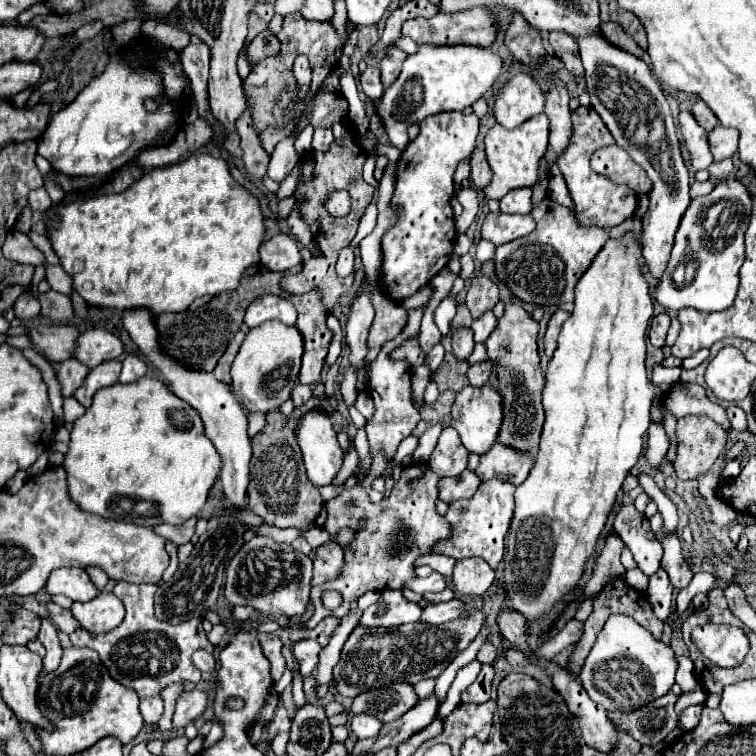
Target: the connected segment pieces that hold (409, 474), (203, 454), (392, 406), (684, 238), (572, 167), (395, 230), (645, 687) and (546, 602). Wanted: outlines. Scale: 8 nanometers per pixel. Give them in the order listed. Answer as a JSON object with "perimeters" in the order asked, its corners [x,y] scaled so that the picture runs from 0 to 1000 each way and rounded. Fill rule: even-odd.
{"perimeters":[[[[544,614],[544,616],[538,616],[538,619],[533,622],[530,635],[522,640],[517,656],[515,656],[512,661],[507,661],[504,667],[491,667],[491,664],[485,661],[483,648],[475,646],[475,638],[472,638],[472,643],[470,643],[467,648],[451,651],[448,656],[443,656],[440,661],[435,661],[435,664],[430,667],[430,672],[433,672],[430,701],[433,701],[438,709],[443,709],[451,698],[462,696],[462,698],[470,701],[470,712],[467,712],[467,717],[456,725],[456,749],[454,749],[451,759],[448,759],[443,767],[435,767],[435,770],[430,770],[430,772],[425,772],[425,775],[417,775],[417,778],[411,780],[411,794],[417,796],[417,812],[414,812],[414,817],[406,823],[406,831],[414,831],[414,828],[422,825],[430,815],[438,815],[438,812],[446,815],[446,817],[454,817],[454,815],[462,810],[464,794],[472,794],[472,791],[475,791],[480,783],[485,783],[485,780],[509,780],[512,775],[515,775],[515,778],[528,778],[528,775],[533,775],[533,770],[536,770],[538,765],[546,765],[546,762],[549,762],[549,757],[546,757],[546,743],[549,743],[549,738],[557,735],[557,733],[570,730],[573,720],[578,720],[583,712],[591,712],[594,704],[597,704],[597,698],[591,698],[591,690],[586,688],[586,683],[575,677],[575,664],[581,661],[581,659],[578,659],[578,653],[581,653],[581,651],[578,651],[578,638],[581,638],[581,632],[570,624],[570,619],[567,619],[565,614]],[[478,683],[485,685],[485,693],[483,693],[483,696],[475,696],[475,685],[478,685]],[[430,780],[446,780],[446,783],[451,783],[454,796],[451,796],[451,802],[448,802],[446,807],[433,807],[433,804],[427,802],[425,786],[427,786]]],[[[192,497],[173,508],[155,505],[126,519],[120,540],[97,558],[83,619],[89,624],[89,651],[107,675],[134,685],[208,696],[213,690],[242,693],[266,677],[274,653],[292,624],[292,606],[279,582],[269,577],[263,548],[250,534],[237,529],[216,505]],[[184,664],[197,664],[200,675],[205,672],[205,677],[176,683]]],[[[557,407],[544,410],[536,437],[525,447],[520,447],[512,455],[507,455],[499,476],[491,479],[491,497],[485,503],[485,519],[493,526],[496,540],[499,540],[496,550],[491,556],[485,556],[485,561],[483,561],[485,582],[488,582],[488,590],[491,590],[491,603],[499,603],[501,598],[507,598],[507,603],[512,608],[517,608],[522,603],[522,598],[525,598],[528,585],[533,579],[538,579],[549,569],[552,558],[557,556],[554,542],[544,532],[544,484],[541,484],[541,479],[520,479],[517,476],[517,466],[525,458],[530,458],[536,450],[541,450],[549,442],[554,442],[557,418],[560,418],[560,410]]],[[[962,235],[951,241],[940,257],[914,265],[914,275],[909,275],[901,299],[896,304],[888,344],[882,349],[874,373],[864,386],[864,394],[882,410],[917,405],[930,413],[948,413],[964,407],[972,397],[975,378],[978,378],[978,354],[983,349],[983,328],[985,328],[983,312],[991,296],[991,283],[993,283],[993,257],[988,246],[972,235]]],[[[766,140],[763,146],[755,148],[755,159],[758,159],[758,177],[753,183],[753,193],[739,206],[737,220],[750,241],[753,259],[761,272],[758,283],[769,299],[792,299],[798,304],[806,304],[808,299],[816,299],[837,286],[843,275],[843,257],[832,246],[811,243],[806,235],[784,228],[779,220],[779,209],[790,196],[811,190],[811,180],[803,175],[798,159],[792,159],[792,151],[782,140],[779,143]]],[[[586,148],[586,153],[560,159],[554,180],[533,198],[525,214],[522,257],[517,262],[517,272],[525,280],[525,294],[509,307],[504,320],[507,349],[501,384],[520,399],[546,392],[591,352],[604,317],[602,286],[597,275],[597,262],[602,254],[599,230],[604,217],[626,201],[631,177],[634,156],[628,151]]],[[[816,812],[808,815],[792,836],[766,897],[779,923],[800,934],[800,939],[837,942],[840,937],[880,921],[893,905],[893,889],[893,862],[874,847],[866,847],[853,831],[840,825],[840,820]]],[[[835,307],[800,320],[761,378],[761,407],[745,429],[739,458],[721,489],[721,561],[713,603],[697,635],[681,648],[681,680],[671,733],[665,738],[671,802],[700,812],[700,817],[713,817],[763,775],[774,743],[784,733],[790,712],[800,698],[816,648],[851,598],[853,571],[861,561],[861,532],[877,519],[858,505],[853,492],[856,434],[864,421],[864,397],[858,373],[848,362],[848,352],[853,349],[848,328],[848,317]]]]}

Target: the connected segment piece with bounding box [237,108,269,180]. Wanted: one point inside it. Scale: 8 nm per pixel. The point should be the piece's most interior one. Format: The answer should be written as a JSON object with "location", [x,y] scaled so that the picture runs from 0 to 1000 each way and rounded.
{"location":[337,212]}

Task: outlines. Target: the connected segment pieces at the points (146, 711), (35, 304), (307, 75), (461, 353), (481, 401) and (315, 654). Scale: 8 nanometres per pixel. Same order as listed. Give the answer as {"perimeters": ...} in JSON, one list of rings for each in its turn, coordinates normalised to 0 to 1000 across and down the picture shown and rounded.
{"perimeters":[[[[192,923],[184,931],[184,942],[194,958],[208,958],[216,944],[216,926],[213,923]]],[[[36,389],[36,392],[25,392],[25,397],[20,399],[20,415],[22,415],[22,421],[30,423],[30,426],[52,418],[52,410],[54,410],[52,397],[44,394],[44,392],[38,392],[38,389]]],[[[396,73],[390,78],[388,98],[396,116],[396,130],[399,130],[407,122],[411,110],[411,89],[403,73]]],[[[604,434],[599,439],[599,468],[604,476],[618,479],[618,474],[626,466],[626,458],[628,458],[628,450],[626,450],[626,439],[620,434]]],[[[615,511],[607,521],[604,529],[599,534],[597,542],[597,558],[594,563],[604,569],[604,574],[610,577],[612,590],[626,598],[626,601],[639,601],[649,593],[649,587],[657,582],[657,571],[660,571],[660,561],[665,553],[665,542],[663,542],[663,524],[660,519],[655,519],[652,511],[639,511],[639,513],[626,513],[626,511]]],[[[398,847],[388,852],[388,868],[396,876],[396,889],[401,894],[409,894],[419,884],[419,870],[422,870],[425,854],[417,847]]]]}

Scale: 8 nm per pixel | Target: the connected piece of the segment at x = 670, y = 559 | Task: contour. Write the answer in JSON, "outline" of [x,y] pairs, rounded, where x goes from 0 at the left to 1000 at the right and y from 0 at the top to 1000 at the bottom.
{"outline":[[[866,677],[861,685],[858,685],[858,693],[861,693],[861,701],[866,706],[866,712],[874,717],[880,733],[877,733],[877,751],[882,754],[885,759],[885,767],[893,778],[903,780],[914,765],[917,765],[917,757],[903,735],[903,725],[901,725],[901,714],[896,706],[885,706],[877,701],[877,685],[872,677]]]}

